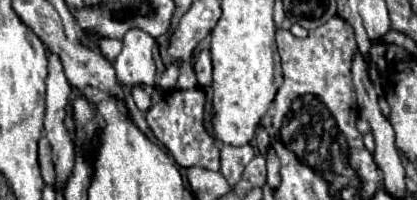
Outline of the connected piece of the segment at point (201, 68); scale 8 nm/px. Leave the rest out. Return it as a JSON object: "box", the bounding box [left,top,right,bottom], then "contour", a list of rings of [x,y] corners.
{"box":[194,51,211,87],"contour":[[[201,51],[199,57],[195,58],[194,71],[197,83],[201,87],[207,87],[211,83],[211,59],[207,55],[207,51]]]}

